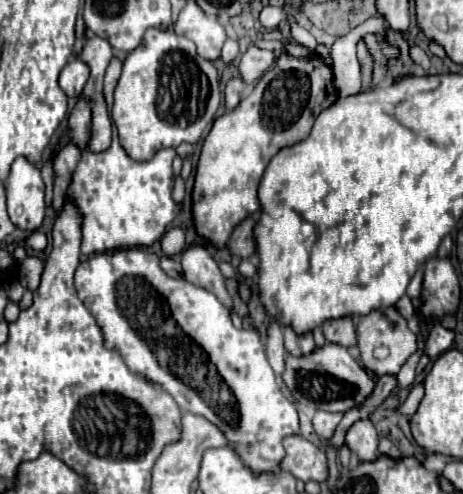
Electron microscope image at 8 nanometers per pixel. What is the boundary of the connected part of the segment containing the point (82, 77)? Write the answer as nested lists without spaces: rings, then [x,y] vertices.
[[[72,58],[64,70],[60,72],[60,88],[70,98],[78,98],[88,80],[88,64],[80,62],[80,58]]]

